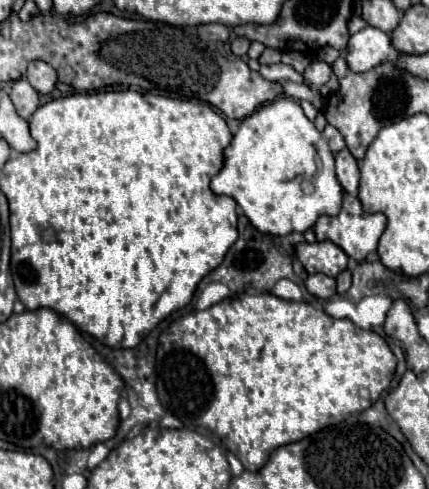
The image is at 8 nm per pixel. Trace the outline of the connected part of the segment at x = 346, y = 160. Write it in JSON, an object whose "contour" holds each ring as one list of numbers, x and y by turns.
{"contour":[[343,148,339,154,335,154,335,164,337,164,337,180,341,182,343,190,349,196,357,196,359,166,357,166,357,160,353,158,353,154,347,148]]}

